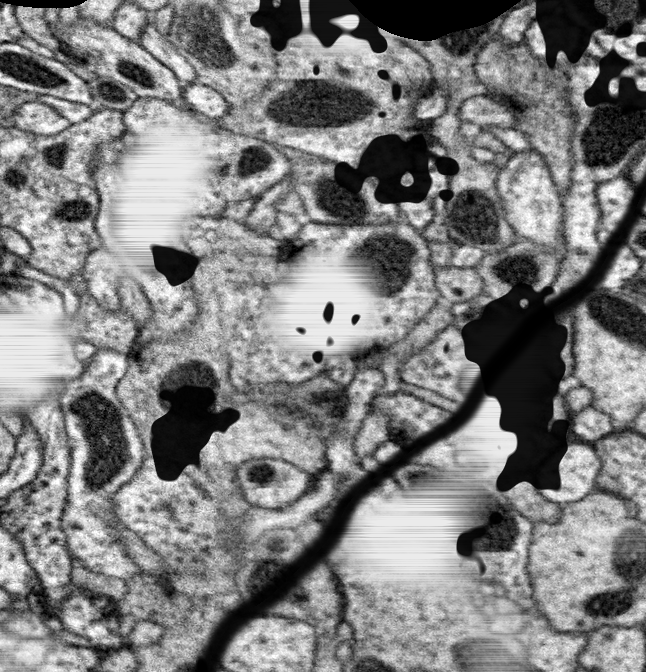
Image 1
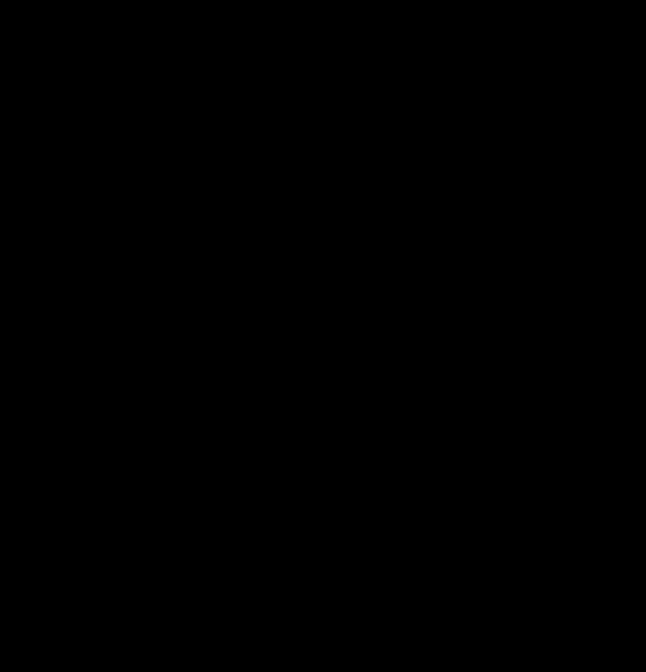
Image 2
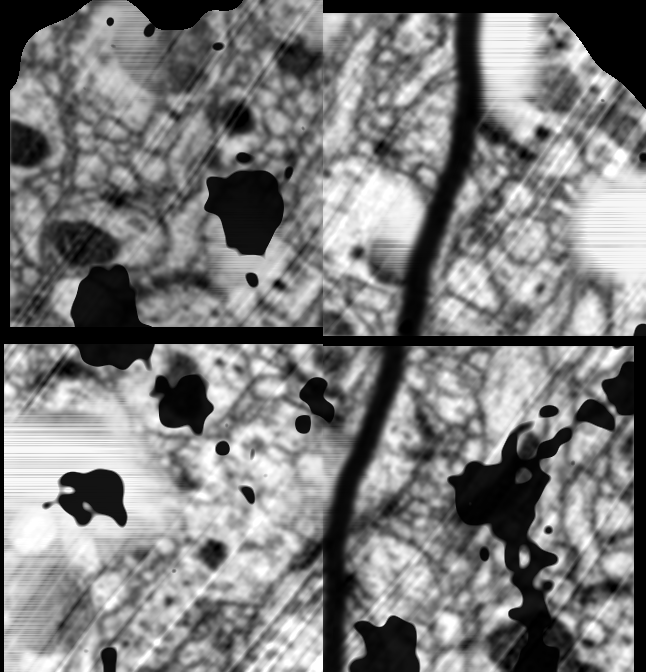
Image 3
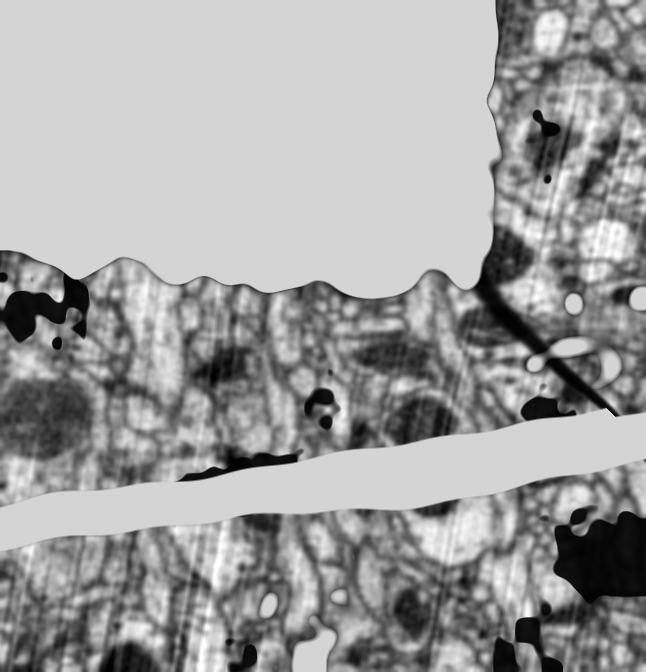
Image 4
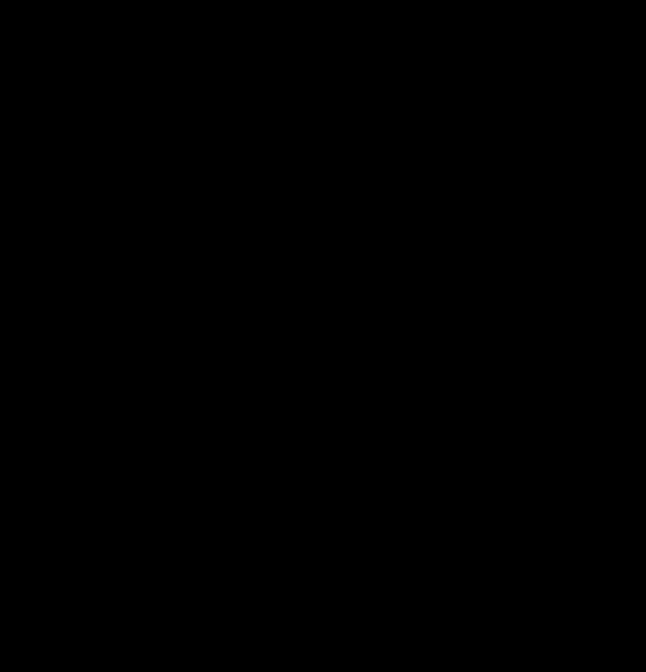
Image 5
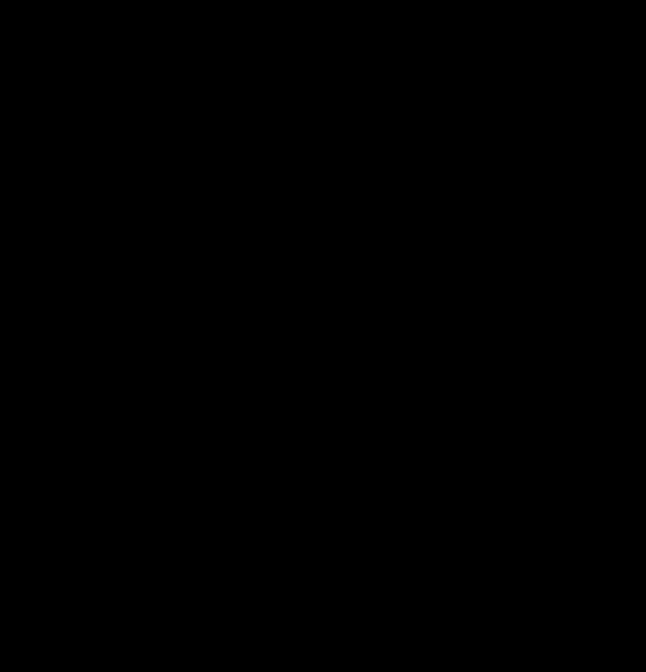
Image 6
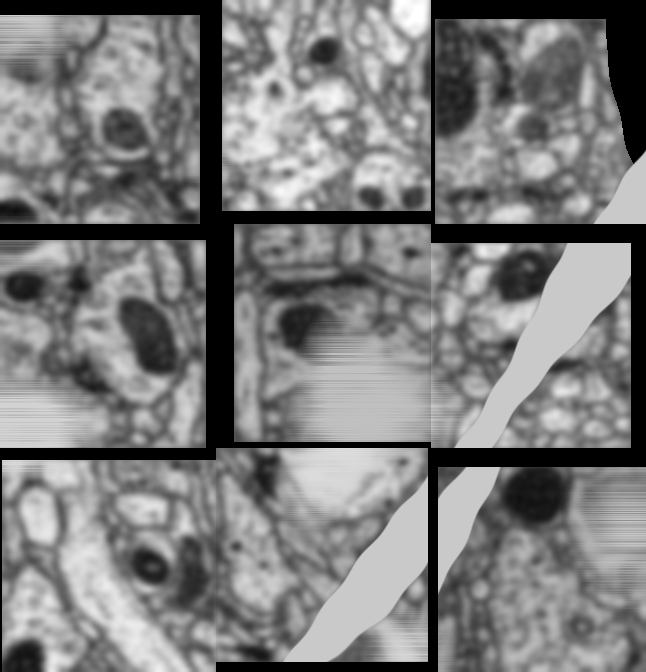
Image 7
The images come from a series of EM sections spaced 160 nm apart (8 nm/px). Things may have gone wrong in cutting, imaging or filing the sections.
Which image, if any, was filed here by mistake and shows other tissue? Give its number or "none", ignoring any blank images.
1

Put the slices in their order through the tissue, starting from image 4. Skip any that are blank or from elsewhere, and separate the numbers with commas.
4, 3, 7

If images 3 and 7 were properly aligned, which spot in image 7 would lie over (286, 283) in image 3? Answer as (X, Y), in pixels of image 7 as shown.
(393, 345)

